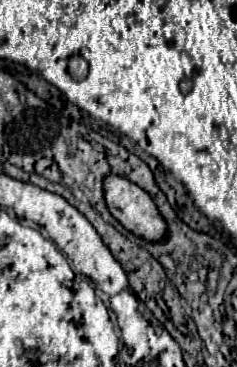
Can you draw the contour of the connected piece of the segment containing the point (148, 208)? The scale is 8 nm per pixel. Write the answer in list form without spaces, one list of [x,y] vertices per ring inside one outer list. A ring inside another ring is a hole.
[[[108,175],[104,179],[104,195],[110,213],[124,229],[152,243],[166,239],[166,221],[144,189],[124,177]]]

